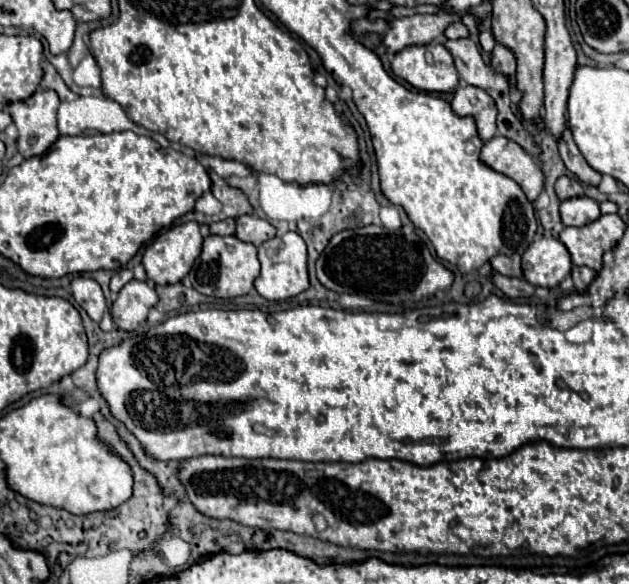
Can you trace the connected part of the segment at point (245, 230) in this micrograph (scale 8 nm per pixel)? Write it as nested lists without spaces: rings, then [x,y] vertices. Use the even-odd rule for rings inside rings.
[[[241,215],[237,219],[237,233],[235,235],[241,241],[247,241],[247,243],[253,243],[255,247],[259,247],[263,241],[275,237],[277,229],[267,219],[261,219],[257,215]]]

